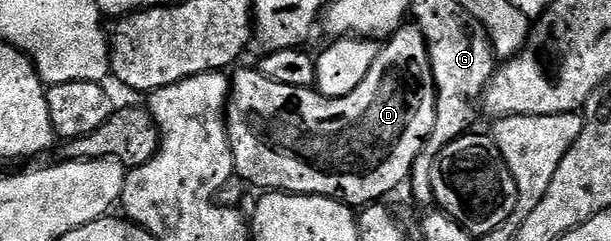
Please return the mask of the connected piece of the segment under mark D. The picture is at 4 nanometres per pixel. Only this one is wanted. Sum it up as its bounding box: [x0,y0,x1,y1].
[225,24,437,208]

